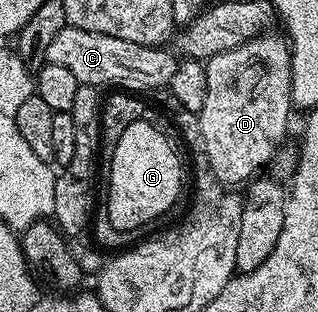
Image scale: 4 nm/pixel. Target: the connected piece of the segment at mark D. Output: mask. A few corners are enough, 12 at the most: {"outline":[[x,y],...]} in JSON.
{"outline":[[260,34],[206,61],[209,166],[246,185],[293,113],[291,50]]}

